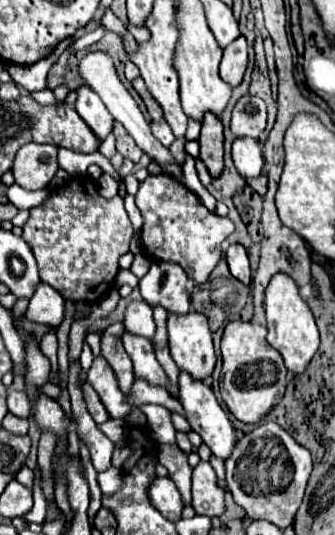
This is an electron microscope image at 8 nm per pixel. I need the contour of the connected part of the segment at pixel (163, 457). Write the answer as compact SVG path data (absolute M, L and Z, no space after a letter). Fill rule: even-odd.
M164 445L158 453L158 461L160 465L164 465L170 473L170 477L176 481L178 491L184 497L184 503L190 505L190 475L192 475L192 467L188 465L186 455L176 447L176 445Z

